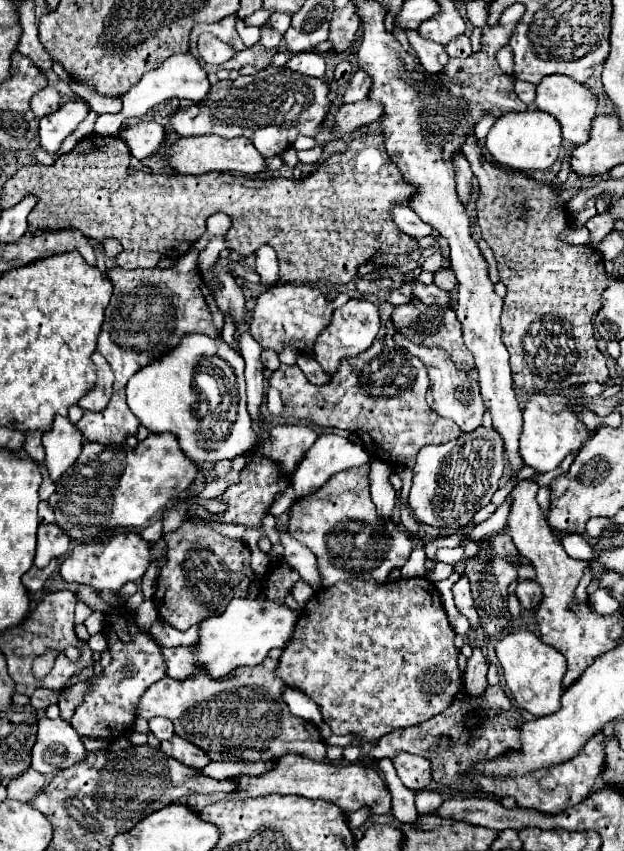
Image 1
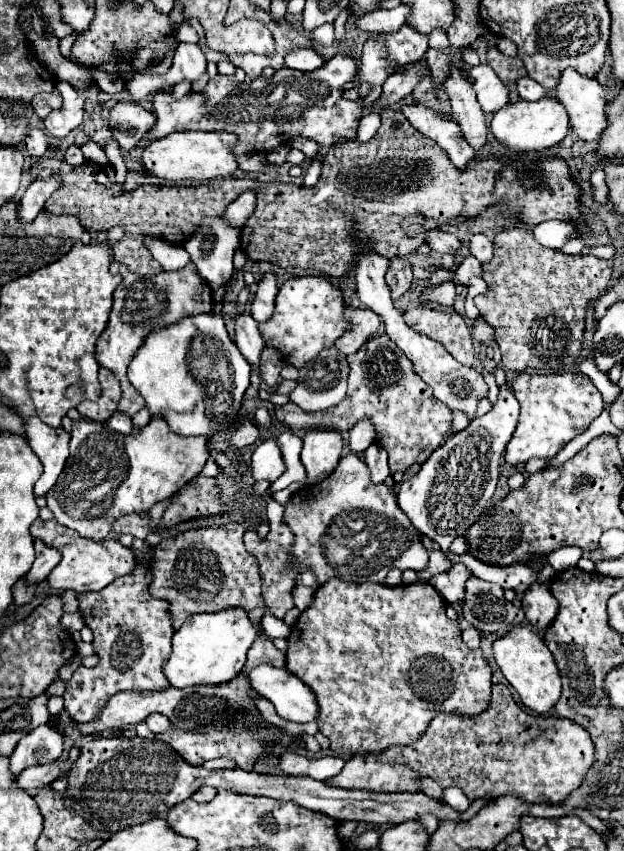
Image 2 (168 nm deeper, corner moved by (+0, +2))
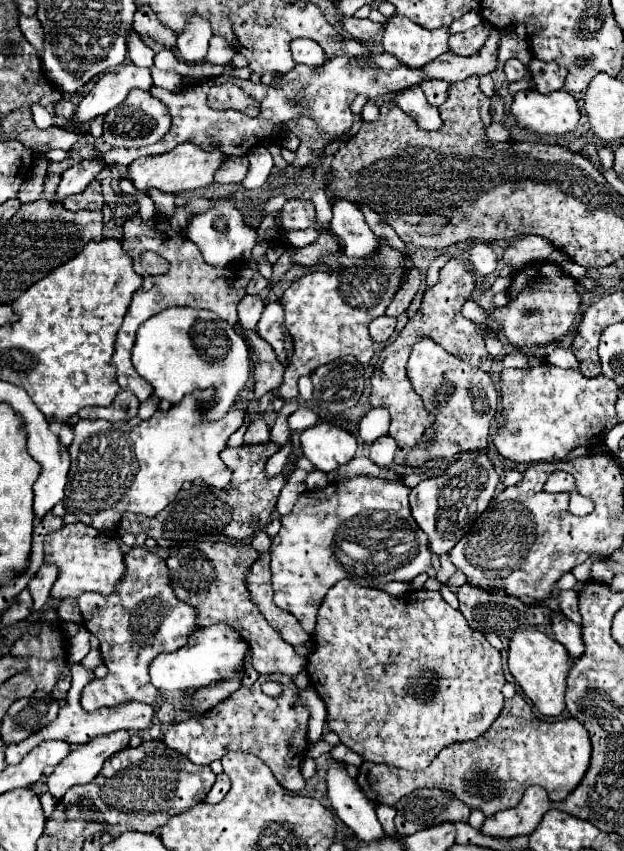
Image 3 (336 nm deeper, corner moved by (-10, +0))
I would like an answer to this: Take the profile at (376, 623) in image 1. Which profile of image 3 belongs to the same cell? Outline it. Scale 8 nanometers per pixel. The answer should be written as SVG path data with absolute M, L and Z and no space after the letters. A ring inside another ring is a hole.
M339 581L333 589L329 589L329 593L325 595L325 599L321 603L313 643L315 643L315 647L313 647L313 653L307 657L305 669L311 677L313 689L319 693L319 697L323 699L325 707L327 707L327 725L333 733L337 733L337 737L341 739L341 743L345 747L349 747L351 751L361 755L365 761L385 763L385 765L401 767L407 771L421 771L437 757L437 753L443 747L457 743L457 741L473 741L479 735L483 735L503 709L501 689L505 685L505 677L503 677L503 667L501 667L501 653L489 645L485 635L471 631L465 617L461 615L461 611L453 609L441 597L439 591L415 591L415 593L407 593L405 597L391 597L389 593L379 591L379 589L361 587L351 581Z

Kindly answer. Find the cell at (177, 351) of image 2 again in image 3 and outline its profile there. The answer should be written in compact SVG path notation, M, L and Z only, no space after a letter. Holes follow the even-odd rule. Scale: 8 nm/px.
M169 307L147 319L135 337L131 351L135 371L153 385L153 393L169 403L179 403L183 395L215 387L217 405L205 415L221 419L243 391L249 379L249 347L241 335L217 315L193 307Z

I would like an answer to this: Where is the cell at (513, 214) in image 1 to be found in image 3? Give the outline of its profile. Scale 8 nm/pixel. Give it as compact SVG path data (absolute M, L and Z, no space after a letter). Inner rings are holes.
M531 263L525 271L519 271L511 279L507 307L493 309L491 319L497 327L503 327L503 337L515 349L533 351L535 345L551 345L571 333L573 323L579 317L581 295L573 277L565 275L553 263ZM527 309L537 309L533 315L525 315Z

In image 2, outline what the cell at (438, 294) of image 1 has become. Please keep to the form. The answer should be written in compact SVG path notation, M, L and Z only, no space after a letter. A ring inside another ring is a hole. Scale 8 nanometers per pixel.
M397 257L391 261L389 271L387 271L387 285L391 287L391 297L399 299L413 281L411 265L405 257Z

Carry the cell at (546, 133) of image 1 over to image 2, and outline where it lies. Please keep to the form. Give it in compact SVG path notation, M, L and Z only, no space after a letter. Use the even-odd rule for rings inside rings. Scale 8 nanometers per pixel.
M543 97L535 103L517 101L513 105L505 105L503 109L499 109L493 115L493 121L491 121L491 133L495 133L495 139L501 145L505 145L509 151L515 151L515 153L551 149L563 141L567 131L569 131L567 111L553 97Z

